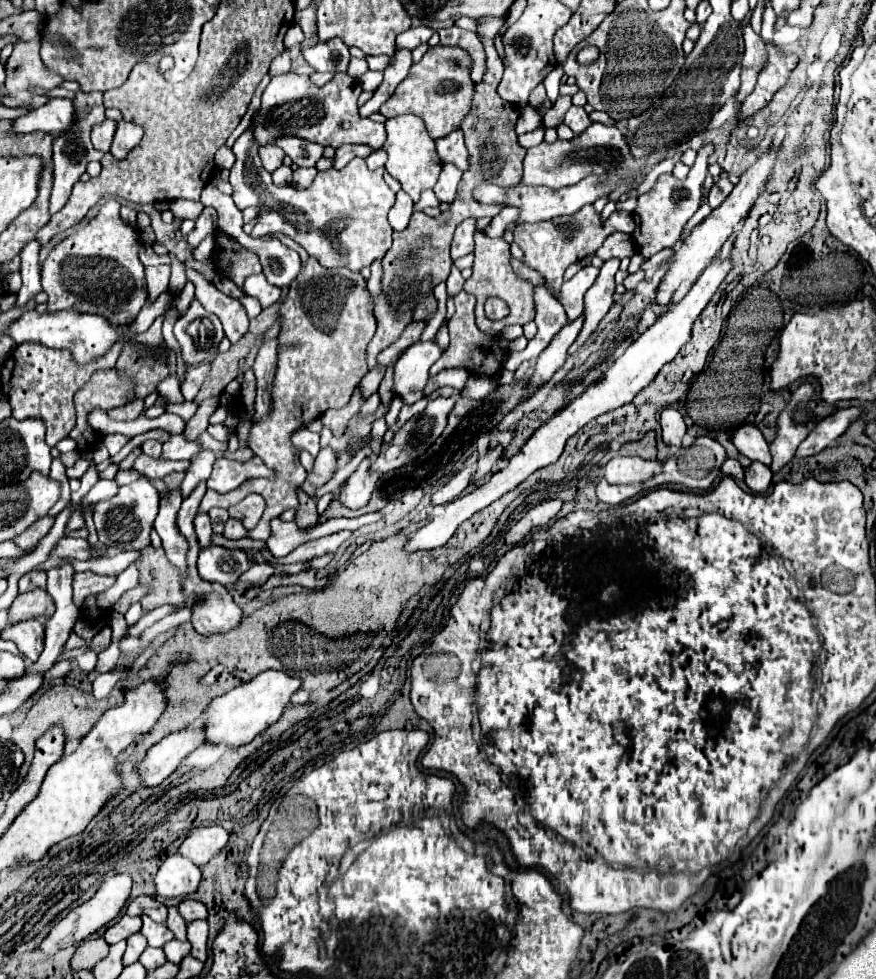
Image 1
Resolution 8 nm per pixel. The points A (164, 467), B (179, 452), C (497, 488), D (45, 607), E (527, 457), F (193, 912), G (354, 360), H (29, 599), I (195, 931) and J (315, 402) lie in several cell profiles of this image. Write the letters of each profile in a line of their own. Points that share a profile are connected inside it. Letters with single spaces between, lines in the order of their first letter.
A
B
C E
D H
F
G J
I

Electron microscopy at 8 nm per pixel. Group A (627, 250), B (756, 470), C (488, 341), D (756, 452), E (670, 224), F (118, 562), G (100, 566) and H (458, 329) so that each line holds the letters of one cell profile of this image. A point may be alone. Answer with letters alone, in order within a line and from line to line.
A
B
C H
D
E
F G

